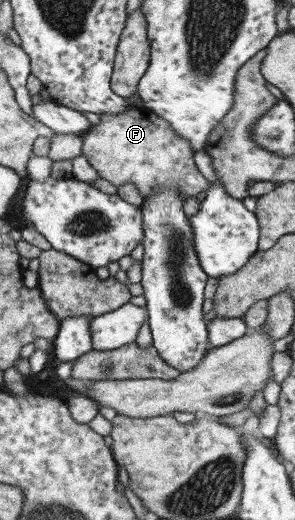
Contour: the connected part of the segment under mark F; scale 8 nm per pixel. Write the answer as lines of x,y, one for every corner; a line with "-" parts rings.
135,106
126,109
120,114
101,114
100,122
93,124
81,137
81,156
97,172
97,176
110,182
113,186
122,184
132,184
142,200
152,197
160,189
174,189
178,191
184,200
195,197
200,192
206,192
210,188
210,183
206,181
194,166
192,156
195,152
190,150
190,144
184,138
174,134
174,130
168,123
158,118
151,110
137,108

